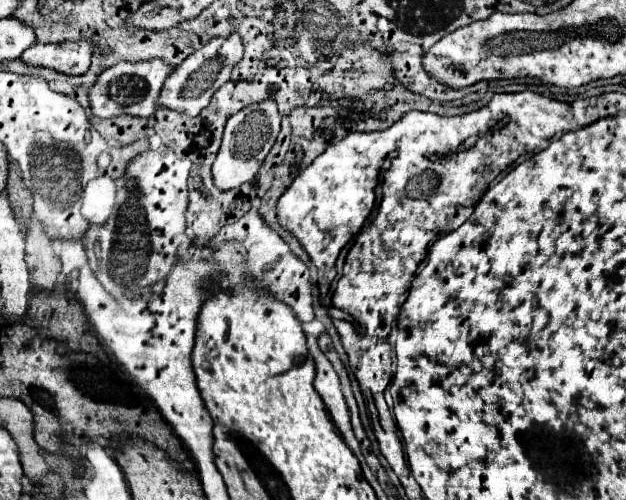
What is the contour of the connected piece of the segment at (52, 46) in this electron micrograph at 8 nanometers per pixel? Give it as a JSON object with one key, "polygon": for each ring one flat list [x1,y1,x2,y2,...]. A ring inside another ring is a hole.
{"polygon":[[76,40,76,42,36,42,28,52,22,54,22,60,34,66,54,68,64,74,80,76,90,68,92,58,92,42]]}

